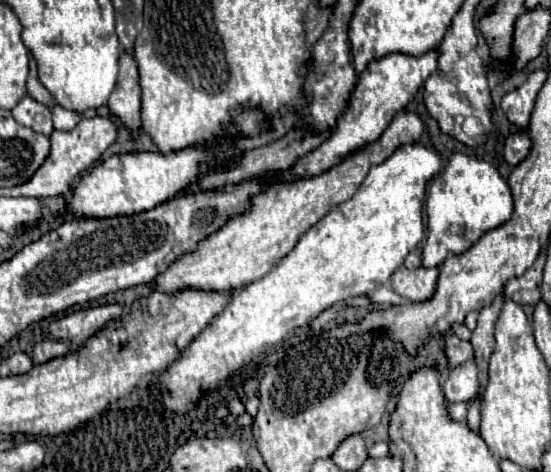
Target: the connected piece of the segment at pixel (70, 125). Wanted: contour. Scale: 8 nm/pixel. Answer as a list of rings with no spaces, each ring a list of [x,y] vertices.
[[[54,105],[52,107],[52,119],[54,119],[54,129],[60,129],[60,131],[70,131],[78,125],[78,121],[82,119],[80,113],[76,111],[68,111],[60,105]]]

